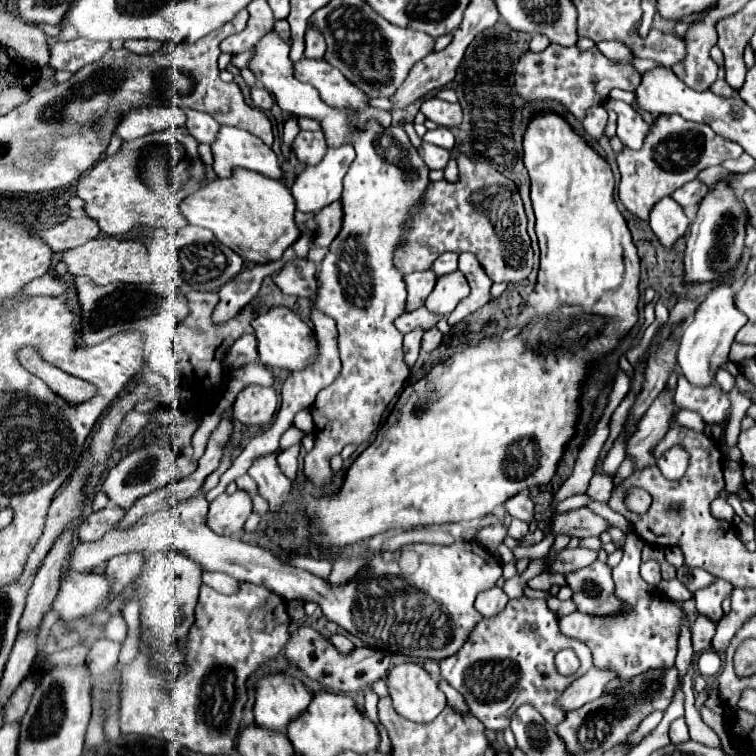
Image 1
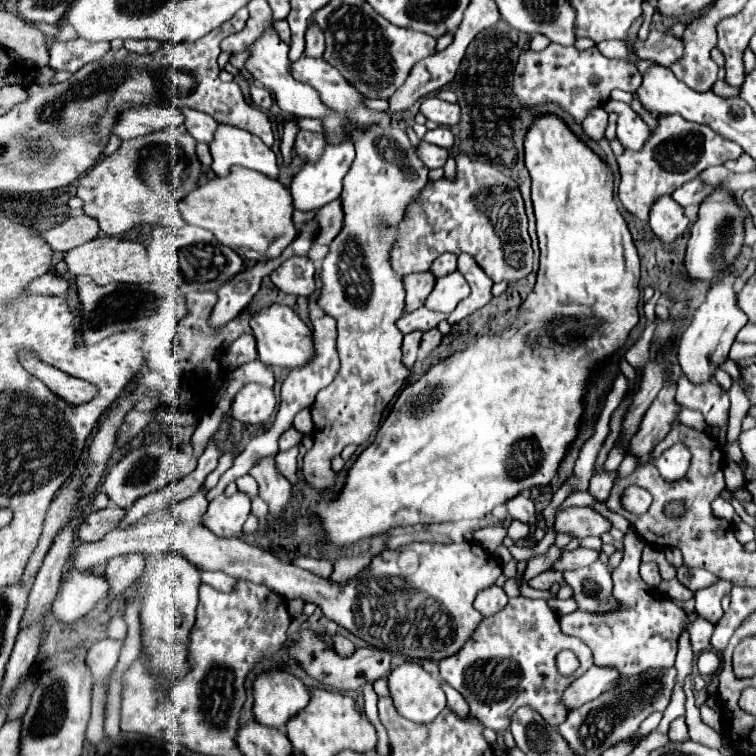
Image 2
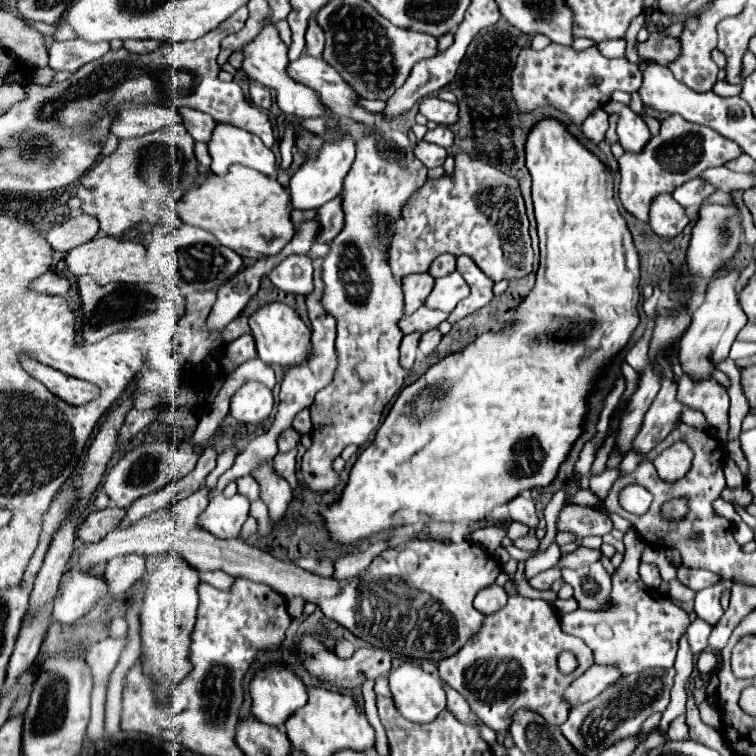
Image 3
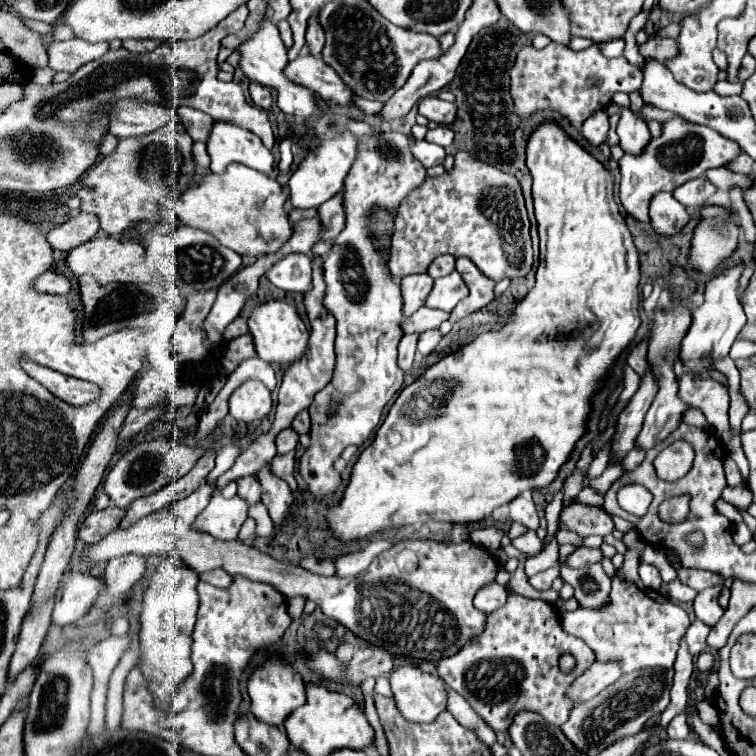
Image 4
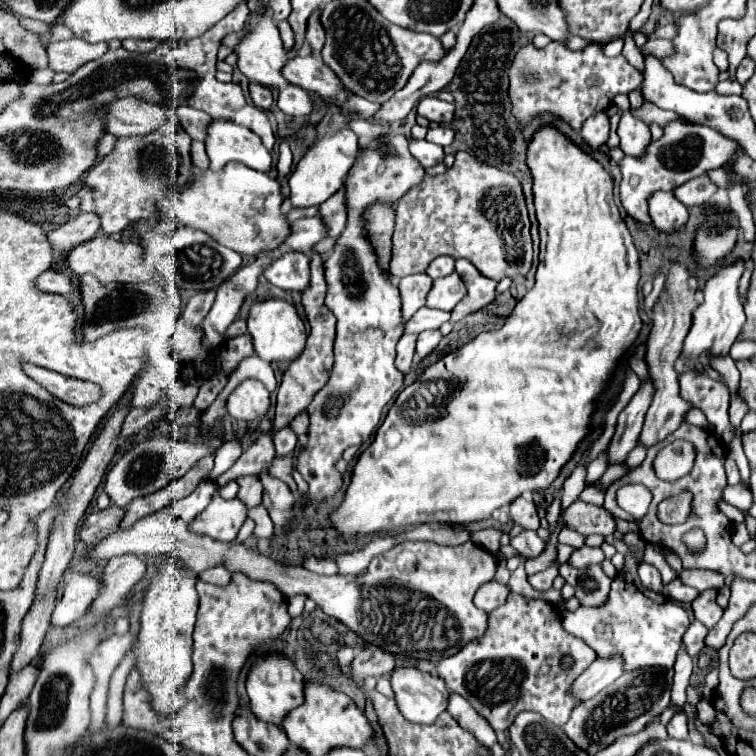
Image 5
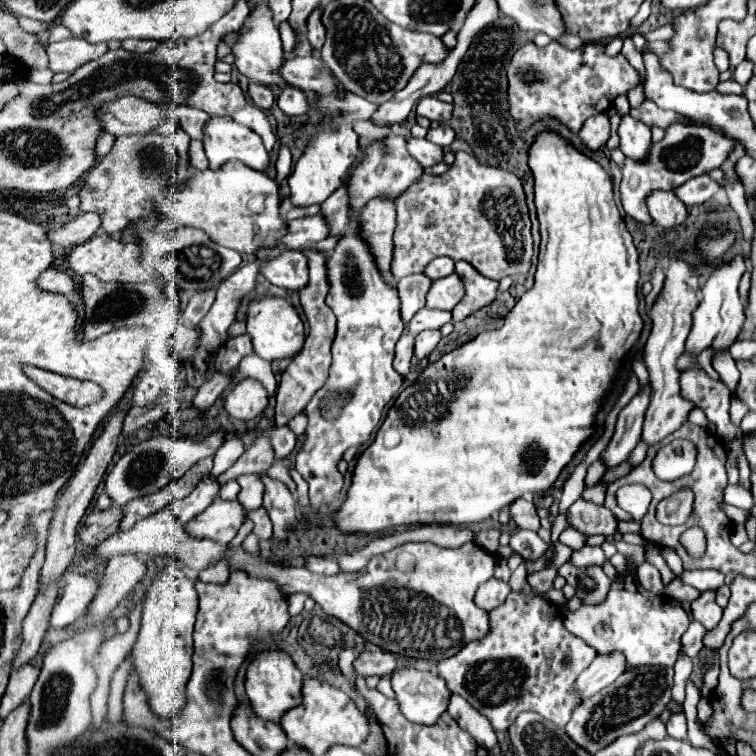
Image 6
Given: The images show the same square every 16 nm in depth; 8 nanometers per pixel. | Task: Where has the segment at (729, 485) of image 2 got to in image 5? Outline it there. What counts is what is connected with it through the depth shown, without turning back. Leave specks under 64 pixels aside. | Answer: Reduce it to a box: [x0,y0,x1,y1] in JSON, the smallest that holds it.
[725,458,740,485]

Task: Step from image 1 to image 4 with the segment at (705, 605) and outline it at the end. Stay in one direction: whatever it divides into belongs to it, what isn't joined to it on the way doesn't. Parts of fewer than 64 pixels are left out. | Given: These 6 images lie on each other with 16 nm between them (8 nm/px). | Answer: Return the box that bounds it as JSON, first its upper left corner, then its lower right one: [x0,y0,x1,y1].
[694,578,732,626]

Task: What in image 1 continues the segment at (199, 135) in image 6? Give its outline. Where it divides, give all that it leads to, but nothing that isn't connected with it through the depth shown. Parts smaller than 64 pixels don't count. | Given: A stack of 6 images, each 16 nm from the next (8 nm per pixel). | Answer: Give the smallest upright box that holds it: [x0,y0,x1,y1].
[186,110,220,144]

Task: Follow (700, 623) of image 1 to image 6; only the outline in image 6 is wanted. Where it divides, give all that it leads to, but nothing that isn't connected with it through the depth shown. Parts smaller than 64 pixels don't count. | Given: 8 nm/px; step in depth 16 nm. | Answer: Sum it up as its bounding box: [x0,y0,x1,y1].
[682,620,706,658]

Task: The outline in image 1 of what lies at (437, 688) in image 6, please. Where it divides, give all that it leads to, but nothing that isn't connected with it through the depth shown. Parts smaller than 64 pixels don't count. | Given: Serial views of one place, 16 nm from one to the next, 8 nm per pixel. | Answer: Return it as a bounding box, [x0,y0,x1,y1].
[386,662,446,722]

